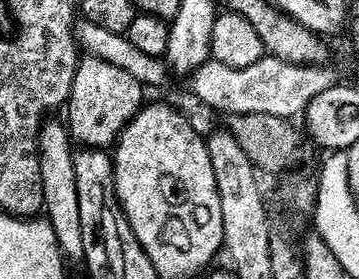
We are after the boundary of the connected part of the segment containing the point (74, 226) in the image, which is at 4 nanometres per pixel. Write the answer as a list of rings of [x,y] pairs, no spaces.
[[[46,120],[38,135],[38,151],[40,153],[40,177],[43,181],[43,208],[52,231],[55,233],[57,246],[69,260],[82,260],[85,255],[83,249],[82,226],[79,218],[79,197],[75,185],[75,169],[73,168],[74,152],[68,128],[61,122]]]

